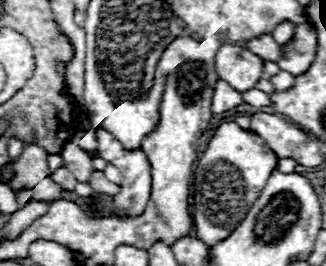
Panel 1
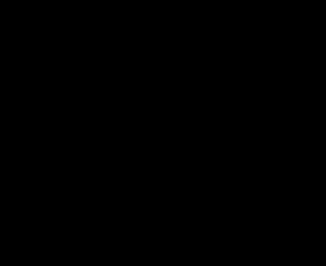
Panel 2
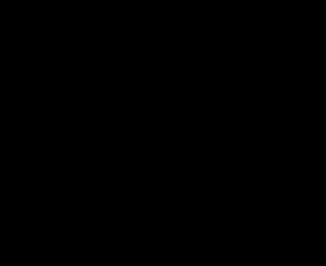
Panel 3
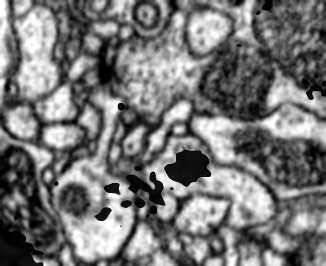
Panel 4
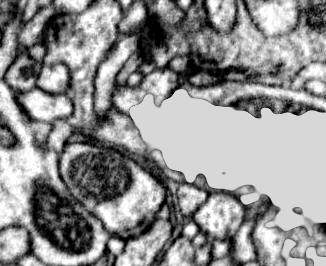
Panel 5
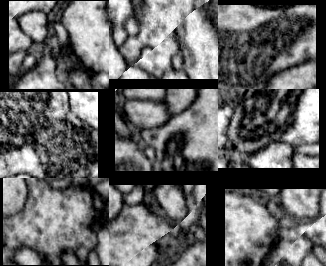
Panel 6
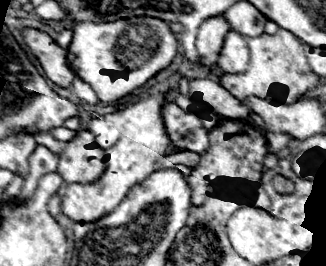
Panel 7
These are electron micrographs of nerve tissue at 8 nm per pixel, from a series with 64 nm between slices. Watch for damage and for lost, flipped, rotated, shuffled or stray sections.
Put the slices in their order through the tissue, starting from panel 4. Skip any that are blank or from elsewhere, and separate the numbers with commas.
4, 6, 7, 5, 1

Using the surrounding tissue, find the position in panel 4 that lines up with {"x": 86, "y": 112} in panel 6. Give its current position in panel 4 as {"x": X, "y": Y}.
{"x": 218, "y": 44}

